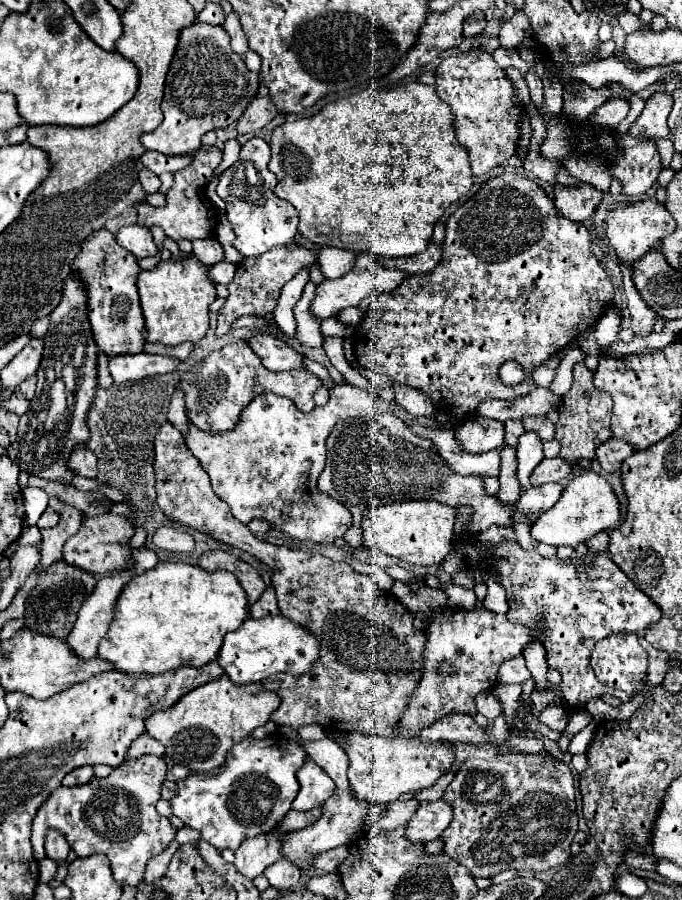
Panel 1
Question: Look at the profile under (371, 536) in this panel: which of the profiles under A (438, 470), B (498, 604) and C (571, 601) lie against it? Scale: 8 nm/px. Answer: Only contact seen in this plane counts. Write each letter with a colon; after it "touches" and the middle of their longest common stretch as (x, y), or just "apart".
A: touches (406, 501)
B: apart
C: touches (453, 530)

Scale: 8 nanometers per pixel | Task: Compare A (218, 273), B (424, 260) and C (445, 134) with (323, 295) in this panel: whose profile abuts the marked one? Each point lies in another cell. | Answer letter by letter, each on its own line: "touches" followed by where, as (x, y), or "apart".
A: apart
B: touches (392, 268)
C: touches (368, 252)

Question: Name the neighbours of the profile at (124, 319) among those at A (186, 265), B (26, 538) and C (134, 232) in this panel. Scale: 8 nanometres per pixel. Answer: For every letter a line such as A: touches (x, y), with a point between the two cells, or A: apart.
A: touches (140, 305)
B: apart
C: touches (125, 248)

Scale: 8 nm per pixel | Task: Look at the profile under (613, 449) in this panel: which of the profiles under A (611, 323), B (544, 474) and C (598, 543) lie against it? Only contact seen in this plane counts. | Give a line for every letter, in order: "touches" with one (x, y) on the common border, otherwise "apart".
A: apart
B: apart
C: apart

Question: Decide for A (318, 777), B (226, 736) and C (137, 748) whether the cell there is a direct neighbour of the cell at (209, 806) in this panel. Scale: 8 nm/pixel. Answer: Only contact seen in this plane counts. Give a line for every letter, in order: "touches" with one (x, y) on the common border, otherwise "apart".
A: touches (297, 782)
B: touches (233, 746)
C: apart

